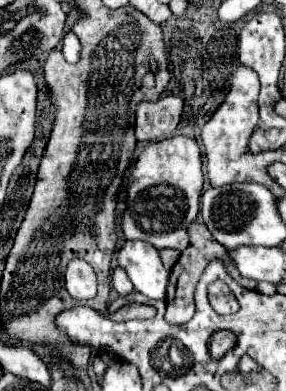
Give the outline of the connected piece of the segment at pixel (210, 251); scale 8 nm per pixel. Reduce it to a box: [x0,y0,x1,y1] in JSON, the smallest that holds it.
[166,222,256,324]

